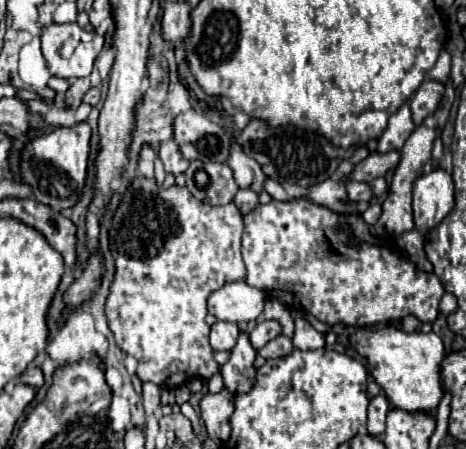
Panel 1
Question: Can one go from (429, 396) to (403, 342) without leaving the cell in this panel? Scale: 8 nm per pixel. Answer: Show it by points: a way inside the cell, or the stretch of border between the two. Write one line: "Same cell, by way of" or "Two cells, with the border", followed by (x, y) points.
Same cell, by way of (433, 397), (432, 384)

